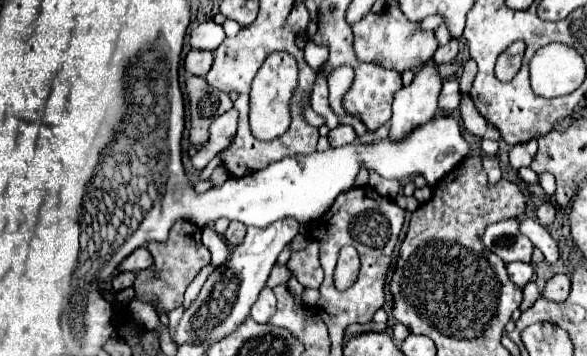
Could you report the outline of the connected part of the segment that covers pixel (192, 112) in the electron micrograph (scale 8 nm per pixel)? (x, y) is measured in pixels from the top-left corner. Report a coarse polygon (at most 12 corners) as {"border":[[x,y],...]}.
{"border":[[189,76],[191,144],[205,144],[209,124],[233,102],[203,78]]}

